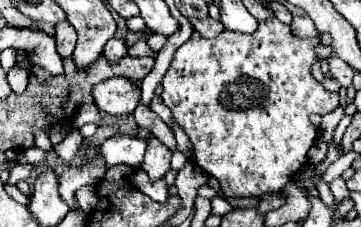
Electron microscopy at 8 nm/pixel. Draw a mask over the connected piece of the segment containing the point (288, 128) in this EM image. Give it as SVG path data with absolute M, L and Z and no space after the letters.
M270 20L270 22L262 22L258 26L256 32L252 34L240 34L240 32L230 32L230 30L224 30L220 36L212 38L212 40L204 40L198 32L194 32L194 36L184 42L176 54L174 54L174 60L162 80L162 88L164 92L160 94L160 100L162 104L166 104L170 110L172 110L172 118L176 120L176 124L188 134L190 142L192 142L192 156L194 156L194 162L204 170L208 172L212 178L216 178L220 182L220 188L224 190L226 196L230 198L250 198L250 196L264 196L264 194L276 194L276 192L282 192L284 186L292 180L292 176L308 162L306 154L310 150L310 146L316 142L316 136L318 136L318 128L312 126L310 122L310 114L328 114L332 110L338 108L338 94L334 92L328 92L320 82L316 82L310 74L310 68L312 64L318 60L318 56L314 54L314 46L320 44L318 38L312 38L312 40L304 40L304 38L296 38L290 30L290 26L282 24L280 20Z

